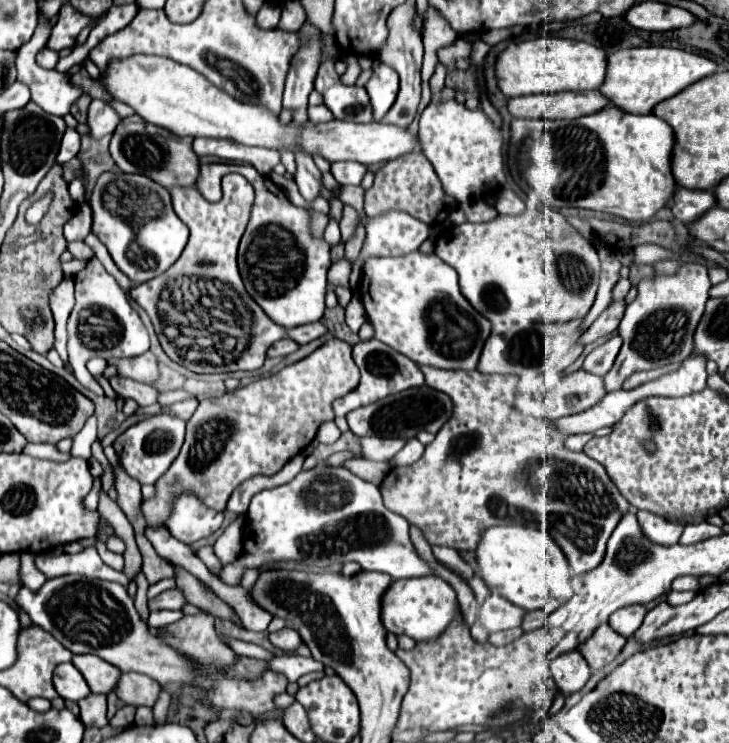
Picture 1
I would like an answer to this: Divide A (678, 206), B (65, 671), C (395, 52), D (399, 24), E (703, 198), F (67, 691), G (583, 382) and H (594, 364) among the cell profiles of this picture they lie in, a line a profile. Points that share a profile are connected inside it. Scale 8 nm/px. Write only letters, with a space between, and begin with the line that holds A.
A E
B F
C D
G
H

